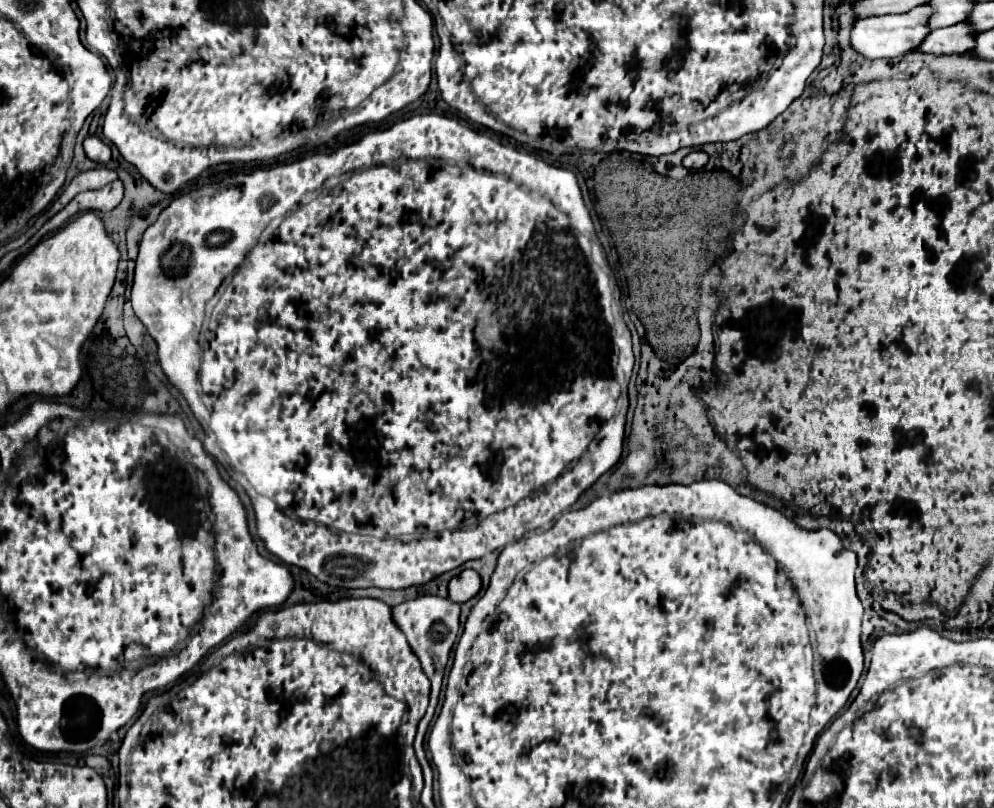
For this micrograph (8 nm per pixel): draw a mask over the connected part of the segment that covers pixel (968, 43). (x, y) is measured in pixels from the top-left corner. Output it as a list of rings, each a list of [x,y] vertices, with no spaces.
[[[966,24],[936,28],[924,38],[924,44],[920,44],[918,52],[936,54],[936,56],[968,52],[974,46],[974,36],[976,32],[970,30]]]

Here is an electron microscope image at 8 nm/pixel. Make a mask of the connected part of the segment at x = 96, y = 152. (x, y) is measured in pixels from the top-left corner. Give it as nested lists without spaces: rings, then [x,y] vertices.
[[[88,136],[84,140],[84,152],[92,162],[98,162],[98,164],[106,164],[110,160],[110,146],[96,136]]]

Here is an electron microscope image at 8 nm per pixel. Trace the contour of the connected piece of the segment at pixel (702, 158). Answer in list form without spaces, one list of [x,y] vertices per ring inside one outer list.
[[[694,150],[694,152],[690,152],[690,154],[682,160],[684,168],[688,168],[688,170],[702,168],[706,162],[708,162],[708,154],[706,154],[706,152],[702,152],[702,150]]]

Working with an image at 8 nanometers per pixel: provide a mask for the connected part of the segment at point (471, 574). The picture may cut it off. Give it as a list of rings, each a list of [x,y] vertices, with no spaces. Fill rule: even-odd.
[[[462,570],[458,576],[454,576],[448,584],[448,592],[450,592],[450,600],[462,604],[466,600],[470,600],[472,596],[476,596],[480,590],[480,576],[474,570]]]

